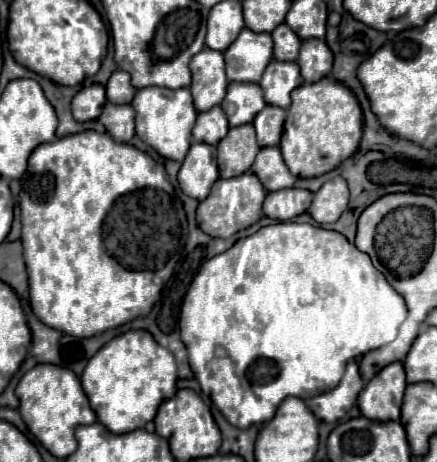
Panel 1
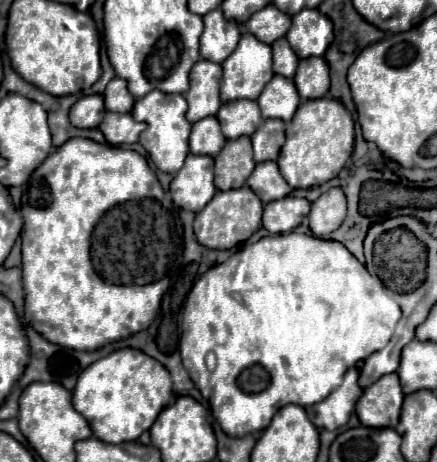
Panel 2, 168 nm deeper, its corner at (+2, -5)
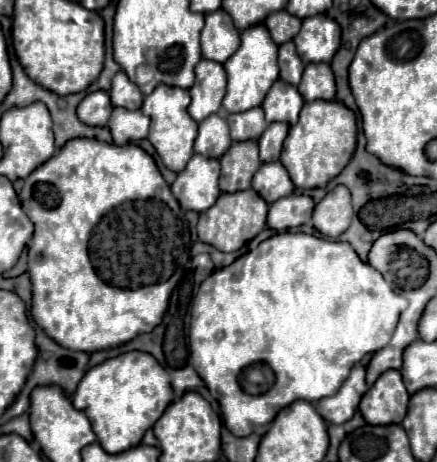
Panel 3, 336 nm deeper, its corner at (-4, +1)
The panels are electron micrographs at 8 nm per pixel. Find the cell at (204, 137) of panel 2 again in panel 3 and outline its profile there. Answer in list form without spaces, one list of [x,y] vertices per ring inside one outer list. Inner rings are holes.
[[[212,114],[198,124],[198,136],[194,142],[194,152],[210,158],[220,158],[230,148],[228,122],[220,114]]]

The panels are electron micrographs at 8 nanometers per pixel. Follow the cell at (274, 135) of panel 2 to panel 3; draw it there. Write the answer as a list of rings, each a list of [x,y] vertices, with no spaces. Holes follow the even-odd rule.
[[[272,122],[264,130],[264,134],[258,138],[262,162],[274,162],[274,160],[280,158],[286,134],[288,134],[288,124],[286,122]]]

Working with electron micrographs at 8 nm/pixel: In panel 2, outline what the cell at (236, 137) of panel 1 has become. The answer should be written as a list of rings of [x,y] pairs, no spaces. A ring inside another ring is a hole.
[[[248,136],[228,140],[216,156],[216,188],[234,190],[242,188],[252,174],[256,162],[252,158],[252,144]]]

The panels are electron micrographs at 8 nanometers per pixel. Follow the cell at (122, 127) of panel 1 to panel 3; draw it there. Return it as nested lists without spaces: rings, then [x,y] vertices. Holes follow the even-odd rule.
[[[114,108],[108,128],[112,132],[114,144],[126,144],[146,138],[148,134],[150,118],[146,118],[140,110],[126,110],[126,108]]]

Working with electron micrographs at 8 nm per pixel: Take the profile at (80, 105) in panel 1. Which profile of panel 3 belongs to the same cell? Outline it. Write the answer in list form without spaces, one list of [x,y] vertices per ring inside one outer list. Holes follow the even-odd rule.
[[[104,90],[90,92],[84,96],[84,100],[78,104],[78,118],[88,126],[106,126],[112,112],[110,96]]]

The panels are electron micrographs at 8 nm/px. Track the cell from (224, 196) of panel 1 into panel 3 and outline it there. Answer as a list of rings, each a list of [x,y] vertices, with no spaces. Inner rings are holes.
[[[252,188],[234,192],[234,194],[224,192],[218,196],[218,202],[210,210],[200,214],[198,238],[206,244],[212,244],[214,248],[218,248],[222,252],[238,250],[266,226],[266,212],[268,212],[266,200],[260,198],[258,192],[254,192]]]

